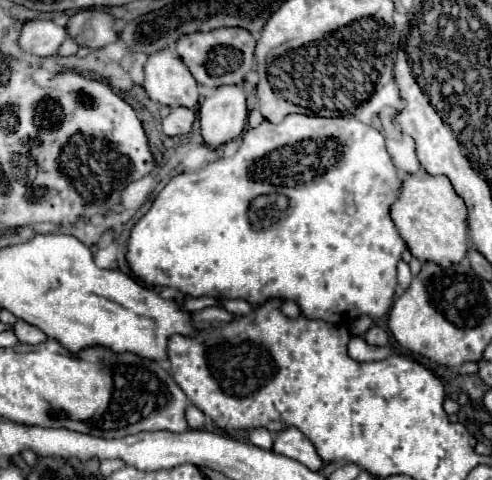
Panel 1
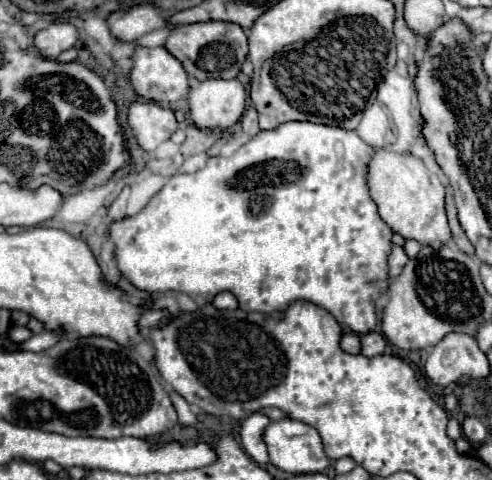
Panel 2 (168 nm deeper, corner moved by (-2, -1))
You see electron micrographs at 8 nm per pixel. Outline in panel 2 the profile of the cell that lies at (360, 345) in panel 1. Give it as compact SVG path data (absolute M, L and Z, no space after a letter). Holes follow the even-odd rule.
M346 332L342 336L342 340L340 340L340 346L348 354L358 354L360 352L360 336L358 334L352 334L352 332Z

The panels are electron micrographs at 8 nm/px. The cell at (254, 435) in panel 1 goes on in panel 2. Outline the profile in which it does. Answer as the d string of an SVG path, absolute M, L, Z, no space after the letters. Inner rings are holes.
M254 412L250 418L244 420L242 430L240 430L240 438L242 438L242 446L244 446L246 454L258 464L268 464L268 452L260 438L260 430L264 430L264 426L268 426L268 422L270 422L270 418L266 414Z

